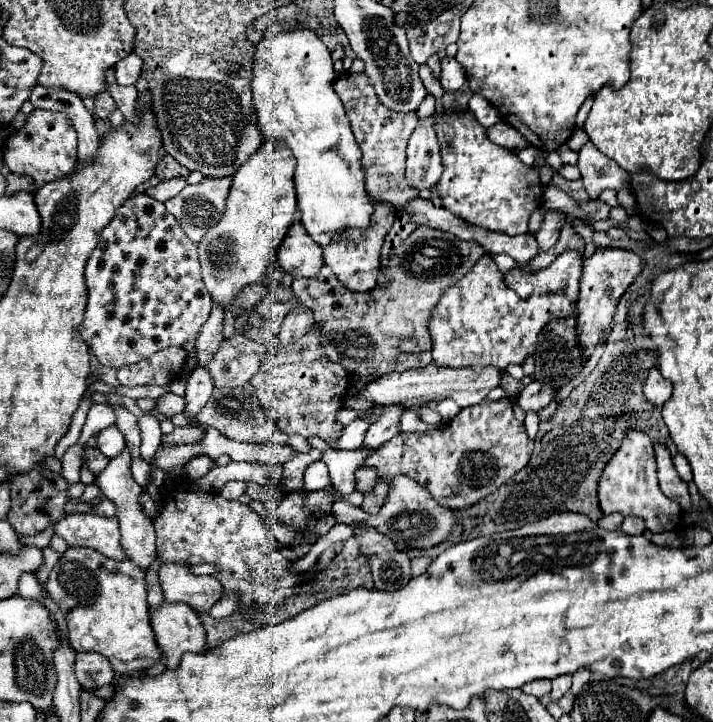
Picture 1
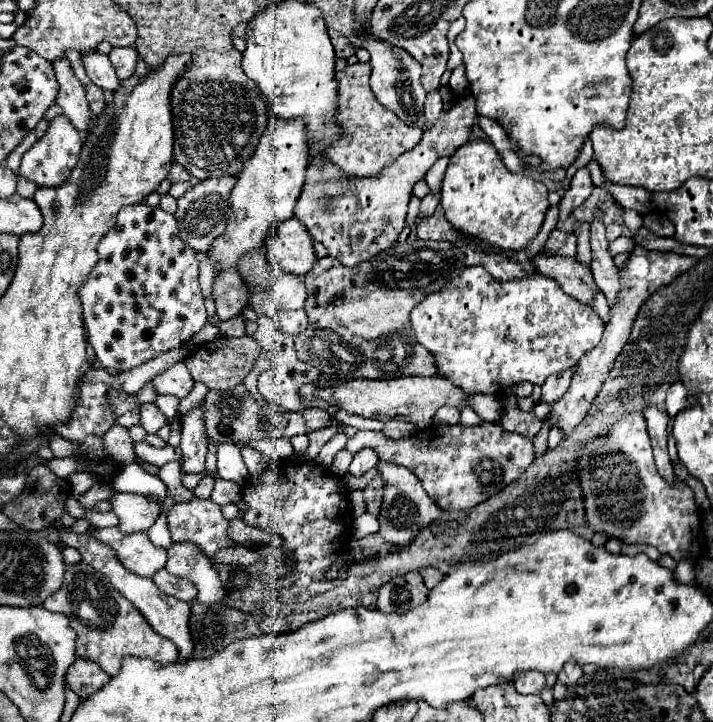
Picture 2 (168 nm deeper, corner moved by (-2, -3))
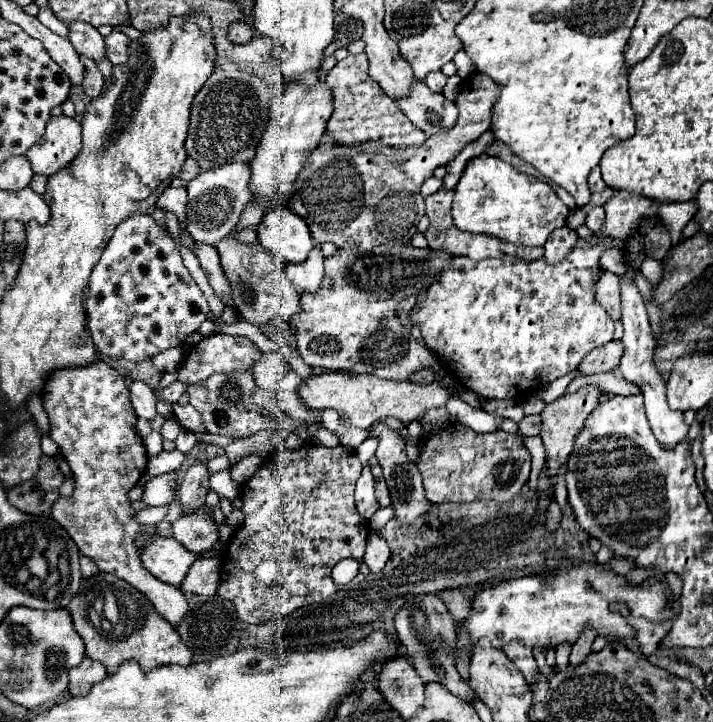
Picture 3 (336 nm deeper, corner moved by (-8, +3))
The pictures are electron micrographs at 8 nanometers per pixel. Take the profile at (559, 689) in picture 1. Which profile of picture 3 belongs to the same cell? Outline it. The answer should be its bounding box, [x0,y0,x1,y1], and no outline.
[569,628,597,666]

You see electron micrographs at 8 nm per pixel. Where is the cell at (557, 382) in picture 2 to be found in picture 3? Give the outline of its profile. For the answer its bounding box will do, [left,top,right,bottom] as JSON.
[579,342,625,376]

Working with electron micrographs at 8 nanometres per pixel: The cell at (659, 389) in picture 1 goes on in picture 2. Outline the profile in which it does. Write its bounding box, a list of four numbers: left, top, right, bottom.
[667,382,687,416]

